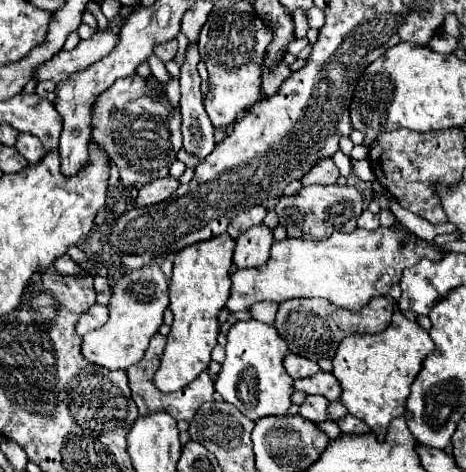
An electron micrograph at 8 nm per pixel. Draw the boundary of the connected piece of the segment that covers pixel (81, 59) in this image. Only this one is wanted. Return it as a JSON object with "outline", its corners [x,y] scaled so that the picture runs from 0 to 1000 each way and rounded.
{"outline":[[[206,66],[197,83],[172,87],[172,95],[159,108],[129,108],[73,150],[73,172],[116,172],[129,176],[146,167],[155,155],[185,146],[189,138],[206,133],[223,117],[232,117],[245,95],[253,91],[249,66]]]}

